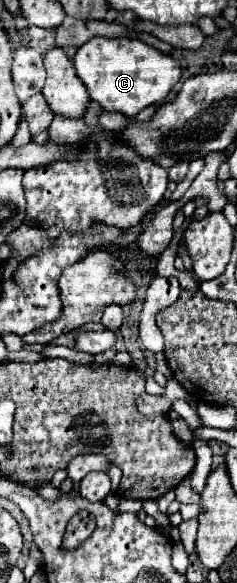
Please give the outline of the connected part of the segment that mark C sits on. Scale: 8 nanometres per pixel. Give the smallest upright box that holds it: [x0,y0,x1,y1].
[72,36,182,118]

